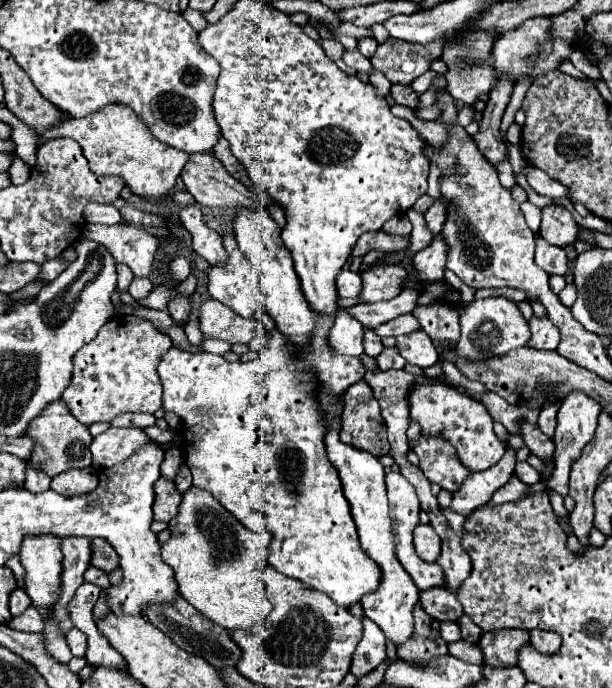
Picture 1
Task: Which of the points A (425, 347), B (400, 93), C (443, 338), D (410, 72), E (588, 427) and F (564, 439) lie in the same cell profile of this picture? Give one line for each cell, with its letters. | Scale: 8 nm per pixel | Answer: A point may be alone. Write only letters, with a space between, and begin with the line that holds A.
A
B
C
D
E F

